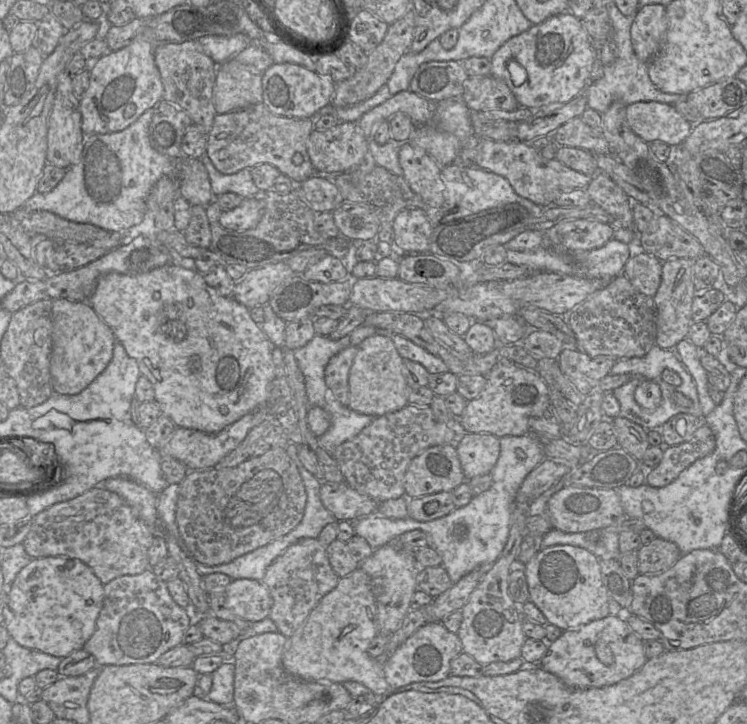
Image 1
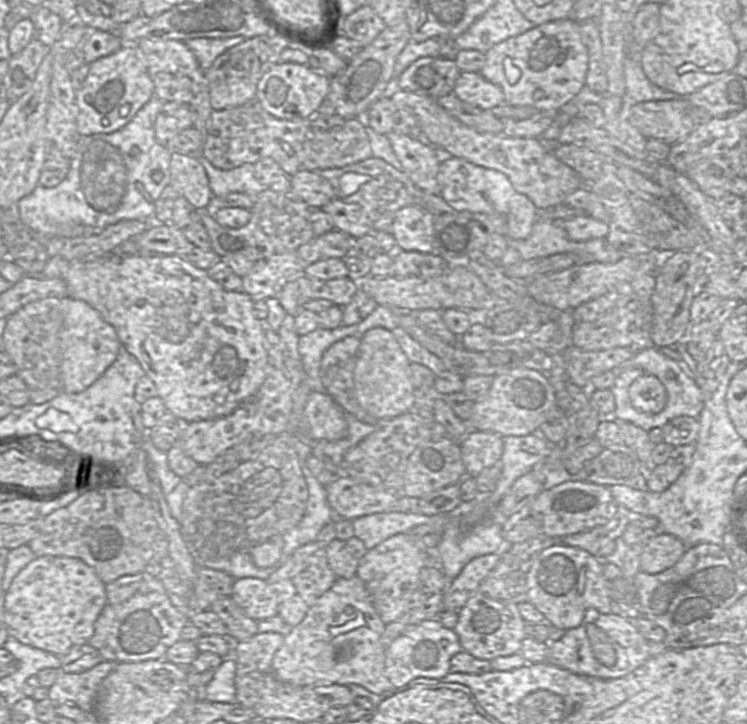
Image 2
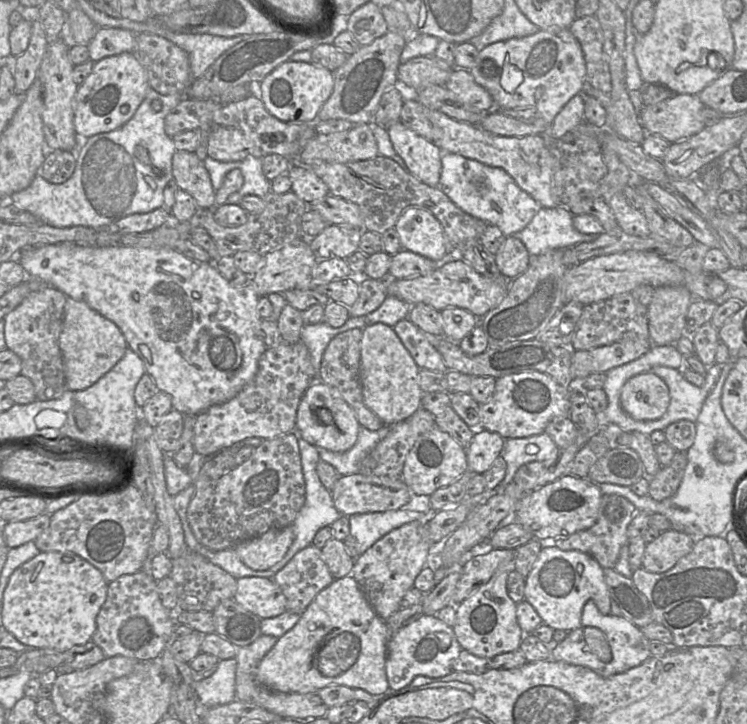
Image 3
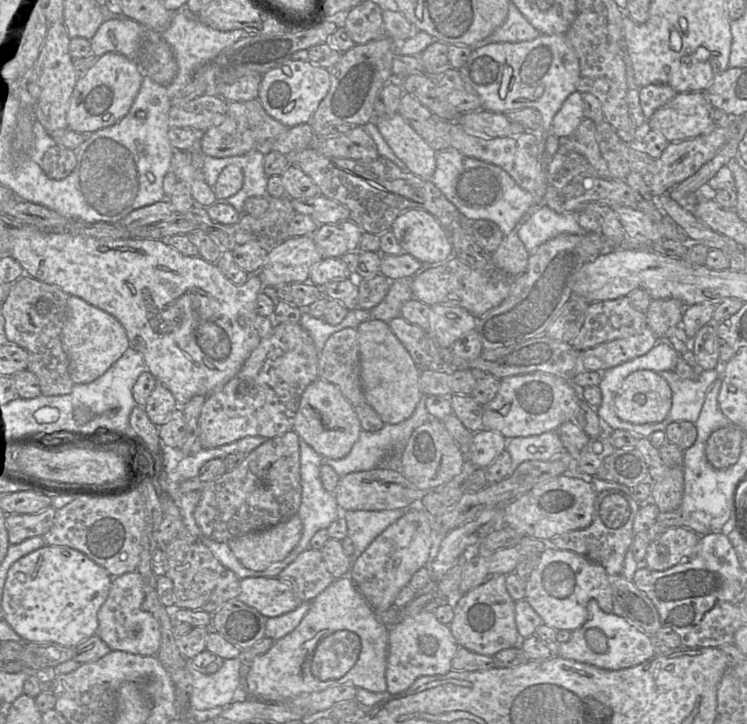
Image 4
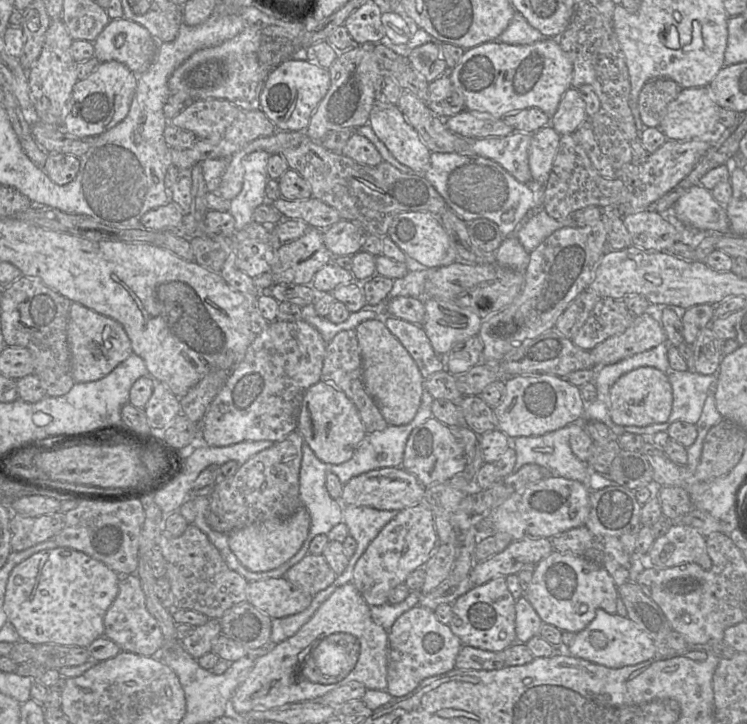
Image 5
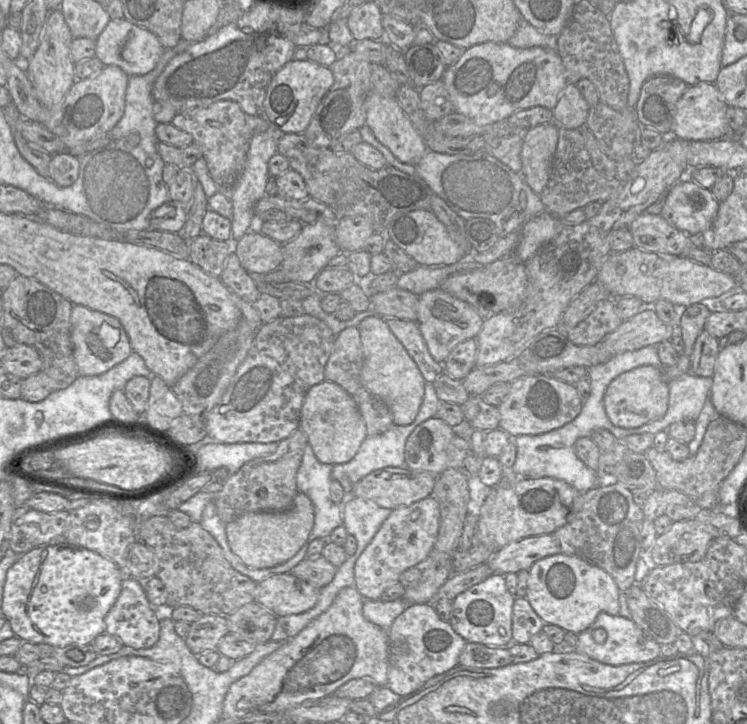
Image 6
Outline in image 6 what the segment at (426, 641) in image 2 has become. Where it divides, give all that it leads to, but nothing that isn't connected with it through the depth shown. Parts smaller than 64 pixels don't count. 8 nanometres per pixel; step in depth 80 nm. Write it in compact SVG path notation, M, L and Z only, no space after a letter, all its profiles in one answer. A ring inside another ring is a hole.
M433 603L410 605L395 618L387 631L387 687L405 696L419 689L428 679L459 665L458 659L467 641L435 612Z

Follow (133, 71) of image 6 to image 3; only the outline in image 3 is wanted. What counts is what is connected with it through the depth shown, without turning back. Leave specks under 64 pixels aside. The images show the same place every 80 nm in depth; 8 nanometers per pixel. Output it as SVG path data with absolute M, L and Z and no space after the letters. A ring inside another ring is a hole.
M99 27L88 43L89 57L98 61L123 52L134 52L136 34L123 28Z

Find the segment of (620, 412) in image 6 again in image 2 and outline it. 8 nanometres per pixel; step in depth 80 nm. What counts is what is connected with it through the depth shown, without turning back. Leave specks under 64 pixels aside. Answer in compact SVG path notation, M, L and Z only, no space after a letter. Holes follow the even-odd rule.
M650 374L636 378L629 387L632 406L640 413L655 415L661 412L667 403L667 392L661 381Z

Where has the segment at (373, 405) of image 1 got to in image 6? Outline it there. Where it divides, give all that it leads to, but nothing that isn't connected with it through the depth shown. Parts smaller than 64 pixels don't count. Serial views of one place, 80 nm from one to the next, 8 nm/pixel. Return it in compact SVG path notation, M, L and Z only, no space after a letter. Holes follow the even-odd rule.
M367 317L357 328L363 347L362 385L387 405L395 425L411 424L419 412L426 384L417 364L391 332L384 318Z

